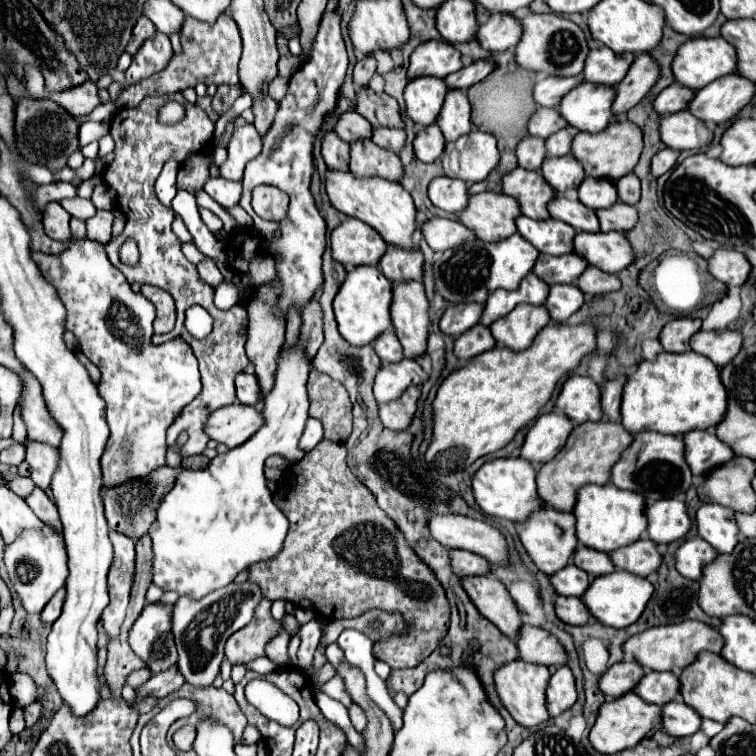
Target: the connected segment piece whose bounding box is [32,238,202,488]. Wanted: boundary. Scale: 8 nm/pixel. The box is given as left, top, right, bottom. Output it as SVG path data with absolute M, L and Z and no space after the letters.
M72 238L70 248L60 256L32 254L32 260L38 264L46 282L56 288L56 294L66 308L66 330L76 336L80 352L88 356L88 360L92 360L102 372L98 394L106 402L106 422L110 428L110 438L100 458L104 488L114 488L128 480L150 476L152 470L166 464L168 426L202 390L198 360L192 348L188 348L184 340L172 340L162 346L152 344L152 332L148 324L144 324L144 296L132 292L124 274L110 264L102 244L88 238Z

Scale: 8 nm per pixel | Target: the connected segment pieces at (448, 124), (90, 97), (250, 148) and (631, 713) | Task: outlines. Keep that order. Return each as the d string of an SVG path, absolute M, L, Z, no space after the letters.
M448 90L436 124L442 128L446 142L458 140L460 136L470 132L470 128L472 128L470 102L468 102L464 90Z
M86 80L86 84L64 90L62 94L48 94L52 100L56 100L62 108L66 108L72 116L80 118L80 116L88 116L96 106L100 106L100 98L98 98L98 88L96 84L92 84L90 80Z
M252 124L236 126L228 144L228 160L220 166L220 176L226 180L242 180L246 164L262 152L262 138Z
M628 692L614 702L602 704L596 724L590 730L590 742L600 754L616 754L636 746L642 738L648 736L648 732L658 730L660 726L662 726L662 706L648 704L640 696L636 696L636 692Z

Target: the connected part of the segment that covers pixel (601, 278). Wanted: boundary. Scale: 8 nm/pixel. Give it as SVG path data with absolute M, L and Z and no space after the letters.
M588 266L584 270L584 276L580 276L578 280L578 288L582 288L582 292L586 294L608 294L614 290L620 290L620 280L614 274L606 274L596 266Z

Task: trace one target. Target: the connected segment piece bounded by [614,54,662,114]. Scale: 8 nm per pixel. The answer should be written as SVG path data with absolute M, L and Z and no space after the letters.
M640 54L626 78L616 86L614 114L628 112L632 106L636 106L656 86L660 76L660 62L656 62L650 54Z

